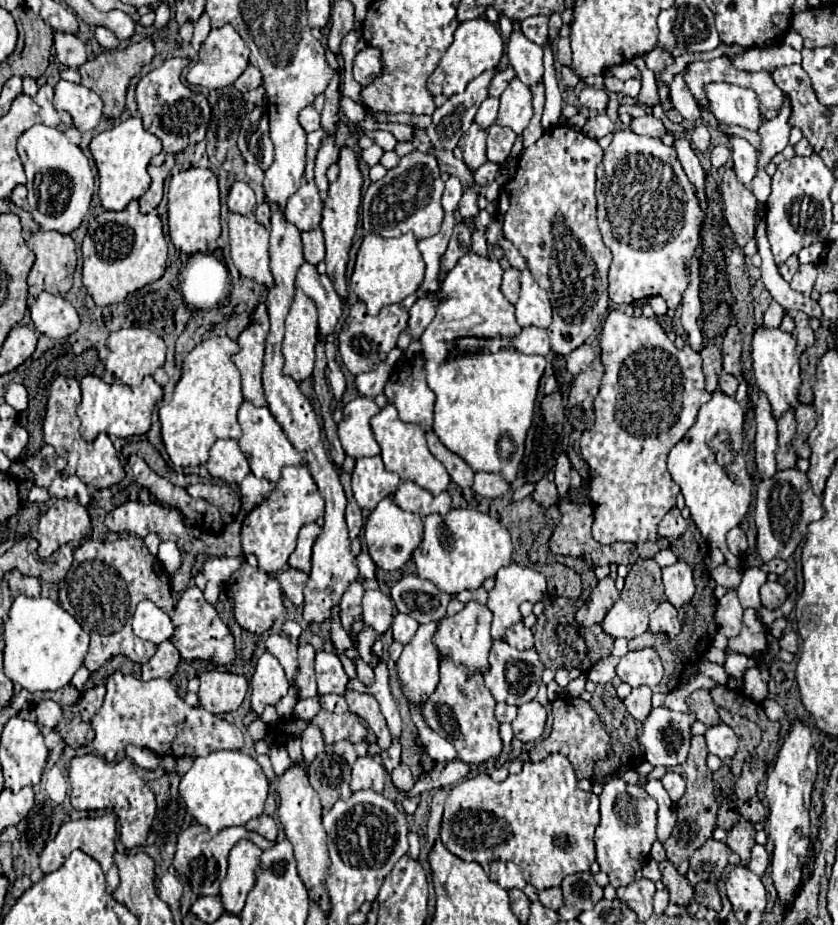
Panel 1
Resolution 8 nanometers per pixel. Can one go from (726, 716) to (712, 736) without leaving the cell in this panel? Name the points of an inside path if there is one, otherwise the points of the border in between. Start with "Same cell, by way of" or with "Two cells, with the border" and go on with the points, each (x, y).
Two cells, with the border (721, 722), (731, 727), (739, 739), (737, 753), (732, 757), (731, 762), (728, 763)

